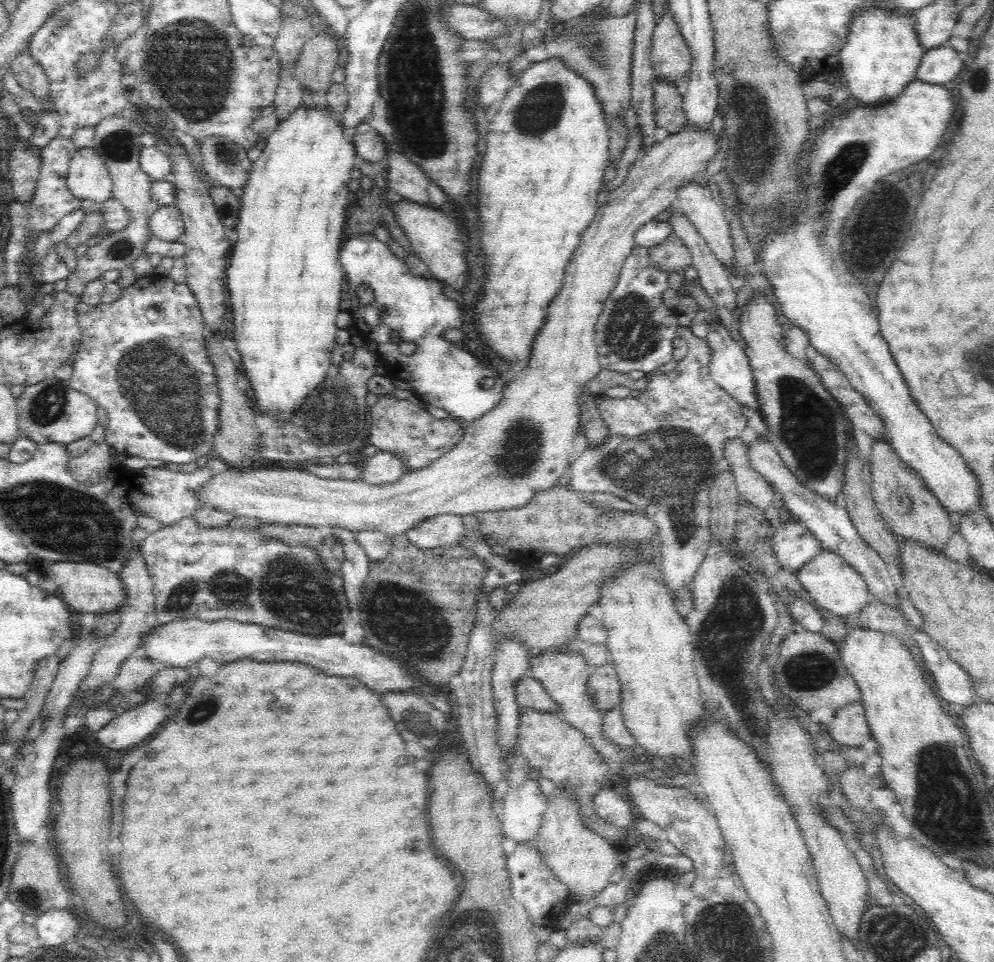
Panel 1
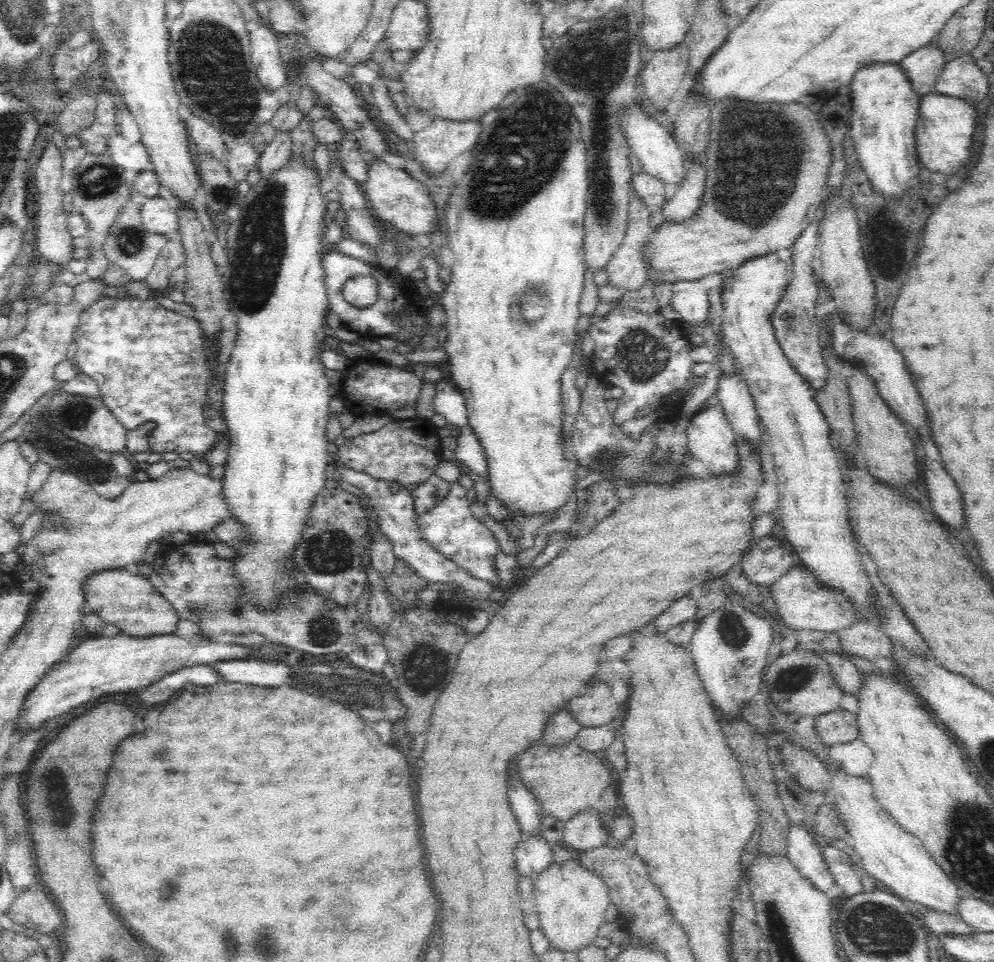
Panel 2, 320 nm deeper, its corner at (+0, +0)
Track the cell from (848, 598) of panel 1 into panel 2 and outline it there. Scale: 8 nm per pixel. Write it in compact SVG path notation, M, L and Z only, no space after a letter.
M794 567L788 569L784 576L770 584L769 589L782 623L803 637L807 637L811 630L836 634L856 622L853 605L847 598L830 587L818 584L808 569Z

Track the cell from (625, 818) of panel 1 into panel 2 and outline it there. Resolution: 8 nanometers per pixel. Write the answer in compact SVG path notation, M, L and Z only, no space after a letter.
M590 808L566 822L560 843L564 849L575 853L604 847L608 840L606 830L598 819L597 809Z

